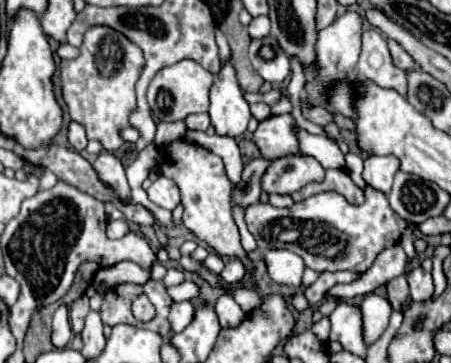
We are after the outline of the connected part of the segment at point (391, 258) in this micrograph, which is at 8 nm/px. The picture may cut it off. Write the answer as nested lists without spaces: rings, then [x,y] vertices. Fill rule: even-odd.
[[[400,244],[380,252],[380,256],[374,260],[374,264],[362,274],[360,280],[352,282],[352,284],[336,284],[328,290],[328,296],[334,298],[342,298],[342,300],[352,300],[354,296],[360,294],[370,294],[374,288],[386,284],[388,280],[404,274],[406,268],[406,254],[402,250]]]

